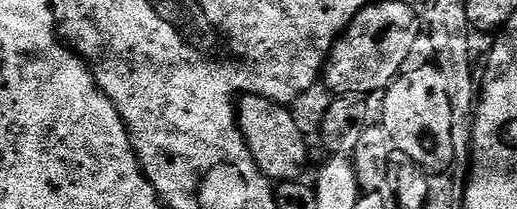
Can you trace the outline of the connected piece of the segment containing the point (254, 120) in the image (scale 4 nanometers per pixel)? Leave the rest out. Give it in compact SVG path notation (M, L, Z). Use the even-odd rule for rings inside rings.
M253 95L243 96L236 105L238 129L242 132L248 151L262 174L274 183L299 180L308 159L306 137L290 112L287 106L277 105L267 97Z

